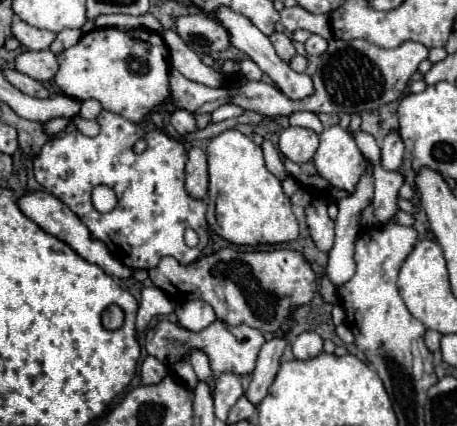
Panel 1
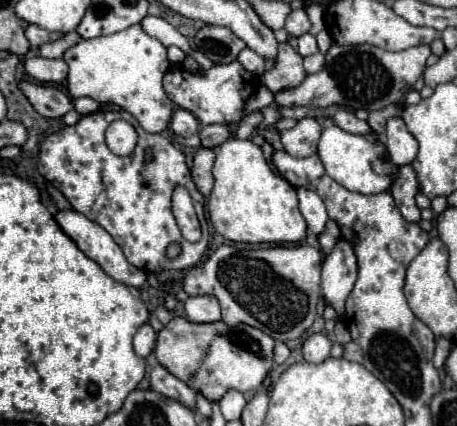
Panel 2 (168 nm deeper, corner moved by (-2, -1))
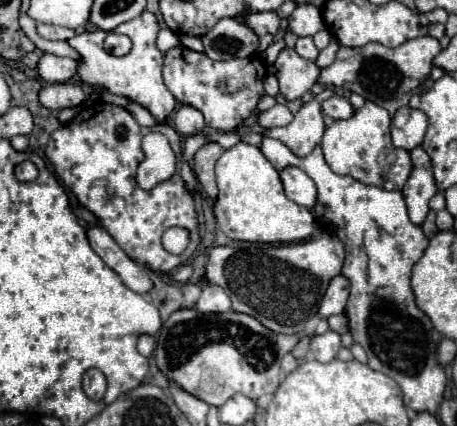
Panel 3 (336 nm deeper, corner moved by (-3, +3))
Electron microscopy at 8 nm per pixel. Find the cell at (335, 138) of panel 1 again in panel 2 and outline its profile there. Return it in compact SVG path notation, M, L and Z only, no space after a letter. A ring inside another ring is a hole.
M338 125L324 129L320 143L318 143L318 157L324 163L326 173L342 187L356 191L356 193L366 193L366 195L388 191L388 187L392 185L392 173L396 171L396 167L390 163L390 159L386 161L382 159L384 153L386 153L386 147L378 143L376 133L350 135L342 131Z

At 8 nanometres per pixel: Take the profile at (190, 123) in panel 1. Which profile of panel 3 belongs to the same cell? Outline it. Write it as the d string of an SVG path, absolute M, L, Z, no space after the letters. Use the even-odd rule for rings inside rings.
M181 105L175 113L175 127L183 135L201 133L201 131L205 131L203 113L199 113L199 109L195 109L191 105Z

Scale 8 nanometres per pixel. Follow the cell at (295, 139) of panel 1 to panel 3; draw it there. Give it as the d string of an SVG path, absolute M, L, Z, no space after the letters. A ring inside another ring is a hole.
M325 88L295 113L295 119L289 125L267 129L265 135L285 143L297 157L307 157L321 143L325 131L321 103L333 95L332 89Z

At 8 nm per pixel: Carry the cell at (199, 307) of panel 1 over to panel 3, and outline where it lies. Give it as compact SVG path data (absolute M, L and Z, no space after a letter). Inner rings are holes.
M205 285L197 309L201 313L225 313L231 309L231 299L219 285Z

